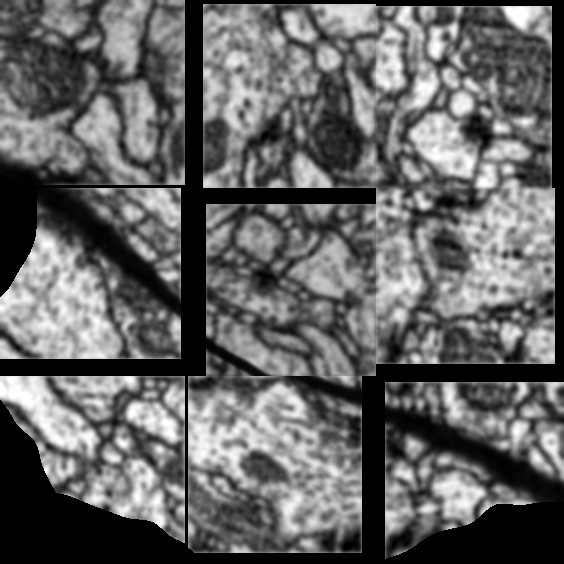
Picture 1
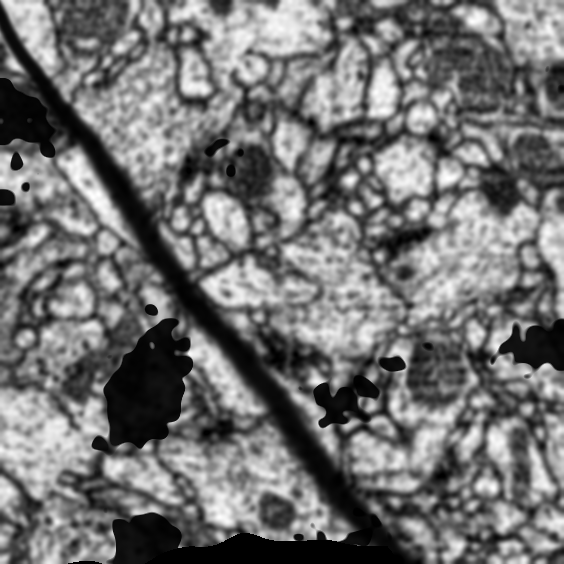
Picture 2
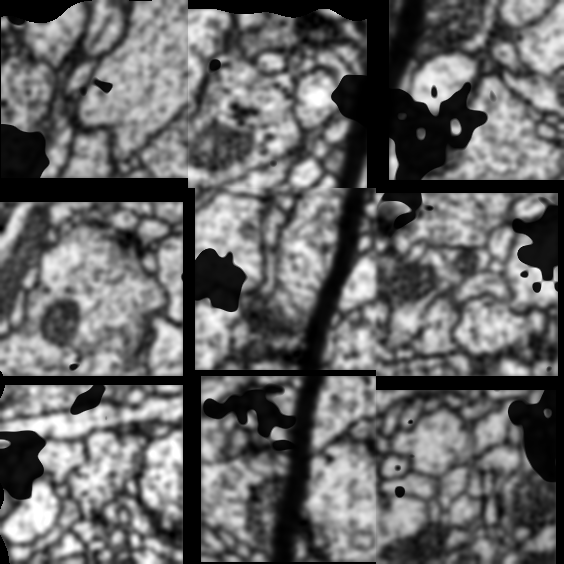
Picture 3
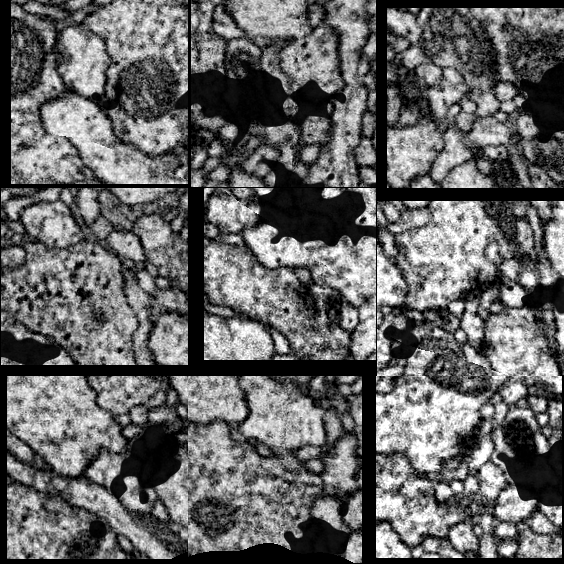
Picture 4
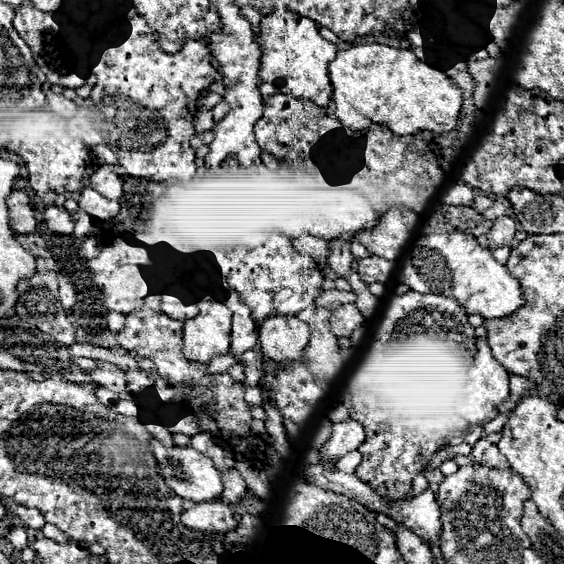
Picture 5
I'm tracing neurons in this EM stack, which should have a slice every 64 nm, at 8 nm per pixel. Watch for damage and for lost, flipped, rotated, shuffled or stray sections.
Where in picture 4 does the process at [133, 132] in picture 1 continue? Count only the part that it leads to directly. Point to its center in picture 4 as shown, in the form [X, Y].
[83, 62]

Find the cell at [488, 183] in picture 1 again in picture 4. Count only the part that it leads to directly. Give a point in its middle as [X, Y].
[453, 89]

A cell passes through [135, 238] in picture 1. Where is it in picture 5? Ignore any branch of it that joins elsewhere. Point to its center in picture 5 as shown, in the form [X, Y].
[502, 233]

